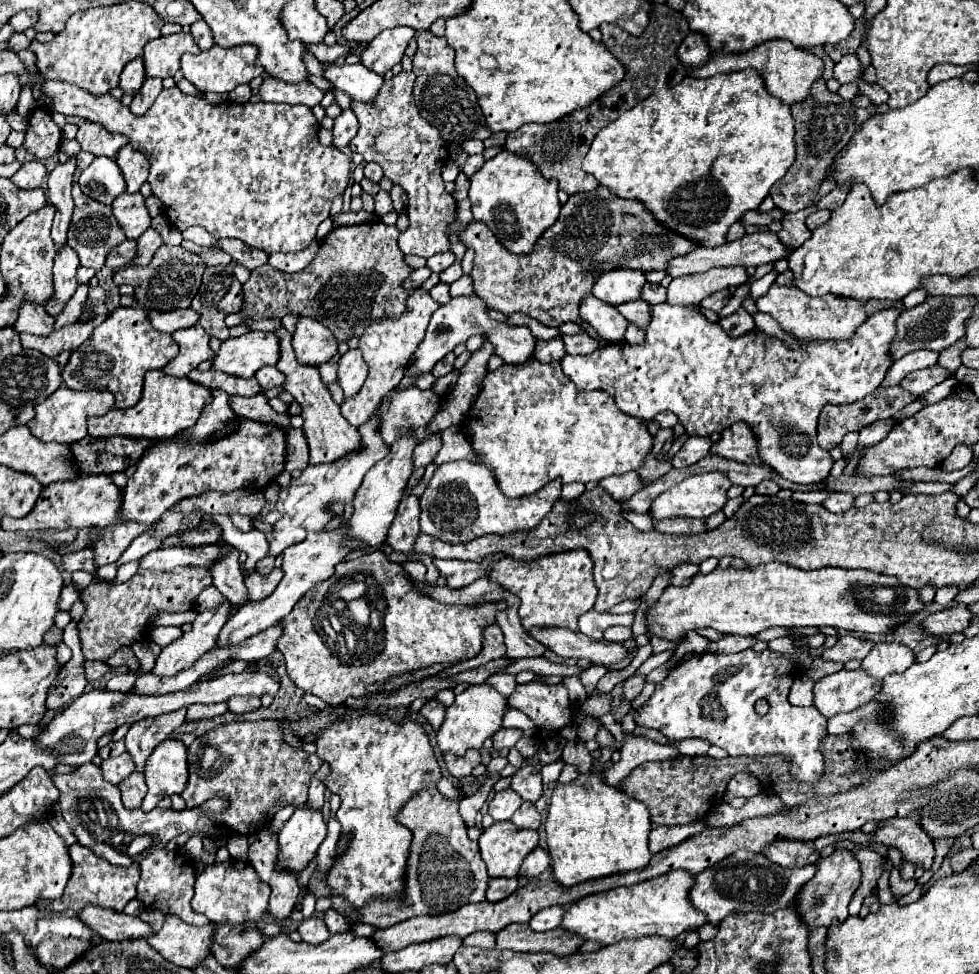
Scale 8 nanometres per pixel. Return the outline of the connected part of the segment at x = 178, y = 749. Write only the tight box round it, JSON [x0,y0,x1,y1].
[142,739,188,811]

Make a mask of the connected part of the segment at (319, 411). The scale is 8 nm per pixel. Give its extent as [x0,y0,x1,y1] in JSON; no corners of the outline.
[276,327,360,465]

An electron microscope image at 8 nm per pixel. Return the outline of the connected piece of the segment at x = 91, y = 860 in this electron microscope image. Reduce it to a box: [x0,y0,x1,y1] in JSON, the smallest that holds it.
[38,843,140,913]

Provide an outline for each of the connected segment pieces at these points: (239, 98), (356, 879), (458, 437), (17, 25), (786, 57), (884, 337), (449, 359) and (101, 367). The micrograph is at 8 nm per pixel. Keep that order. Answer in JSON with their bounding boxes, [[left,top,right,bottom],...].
[[229,84,252,103],[316,713,440,907],[434,427,480,465],[8,9,38,31],[686,39,822,105],[560,305,900,483],[430,353,456,377],[62,307,178,409]]

